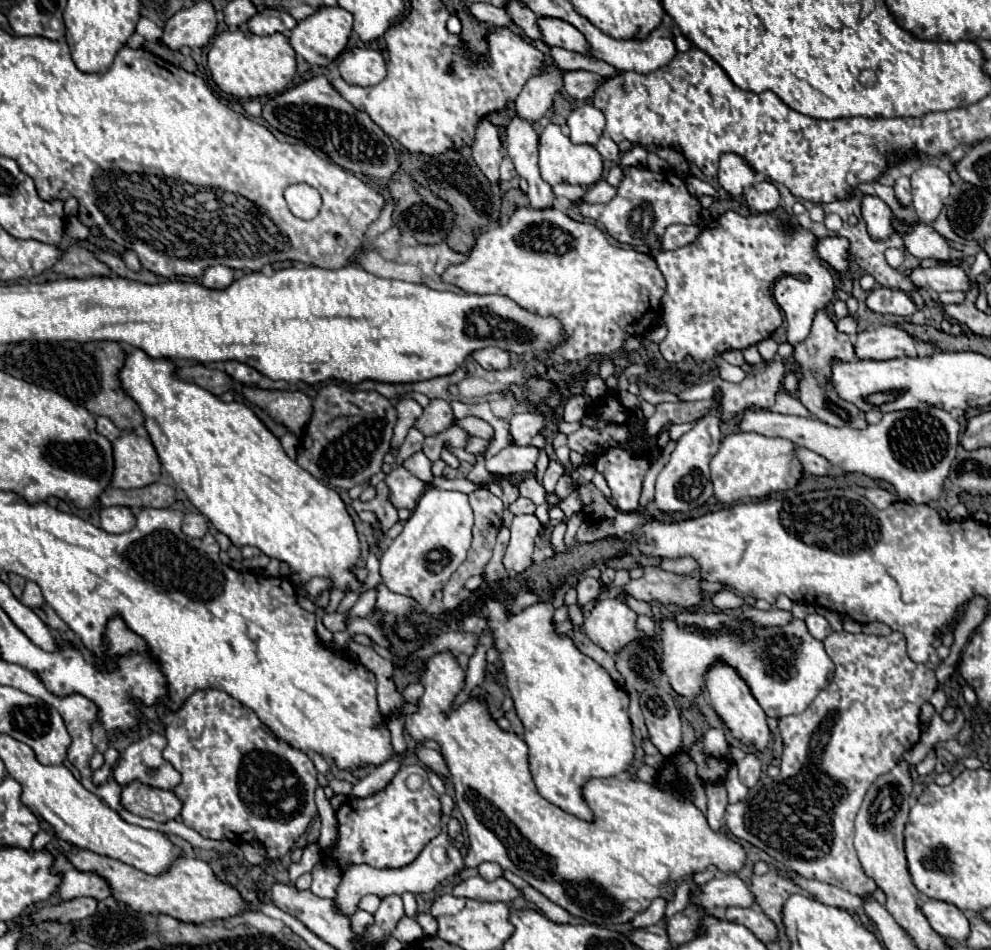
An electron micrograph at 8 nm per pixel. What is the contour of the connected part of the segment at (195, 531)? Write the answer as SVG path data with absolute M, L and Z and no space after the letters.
M186 513L184 521L182 521L182 531L188 537L204 537L208 533L210 525L208 519L202 513Z

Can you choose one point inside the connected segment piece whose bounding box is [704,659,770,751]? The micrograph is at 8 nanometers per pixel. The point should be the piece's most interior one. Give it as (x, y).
(729, 694)

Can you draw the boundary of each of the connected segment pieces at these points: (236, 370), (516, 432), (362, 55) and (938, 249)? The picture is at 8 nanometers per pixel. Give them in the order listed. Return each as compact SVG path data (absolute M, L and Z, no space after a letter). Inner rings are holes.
M226 361L224 363L224 367L226 367L226 373L232 377L232 379L236 379L236 381L240 381L240 383L244 383L244 385L256 385L258 381L260 381L260 373L258 371L254 371L250 365L244 365L244 363L238 363L238 361Z
M526 411L516 413L510 419L510 435L512 445L528 445L538 431L546 427L546 415L538 415L538 411Z
M348 49L340 57L338 71L344 81L352 85L378 85L386 77L384 57L372 49Z
M894 217L894 227L904 237L904 245L914 257L918 257L918 259L934 257L934 259L946 261L950 265L960 265L962 253L952 249L946 243L946 239L932 229L932 225L926 225L926 223L906 225L904 221Z

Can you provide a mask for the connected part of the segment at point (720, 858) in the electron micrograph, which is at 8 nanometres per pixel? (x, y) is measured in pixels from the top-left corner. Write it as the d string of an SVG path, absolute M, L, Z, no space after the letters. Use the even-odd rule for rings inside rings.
M438 651L428 657L418 679L424 685L424 693L416 703L418 711L406 717L406 729L414 739L428 737L440 745L440 753L452 775L456 805L466 819L470 853L464 861L468 869L484 861L500 863L506 871L520 875L570 915L596 925L632 921L632 917L646 909L658 895L672 899L682 877L704 871L708 865L716 865L722 873L742 869L746 859L744 849L722 833L714 833L702 811L678 791L658 789L654 783L634 779L588 779L582 787L582 797L594 813L592 821L582 821L546 801L534 787L526 747L516 747L516 733L498 727L482 697L470 697L464 705L452 709L454 697L464 689L464 679L466 671L450 651Z

